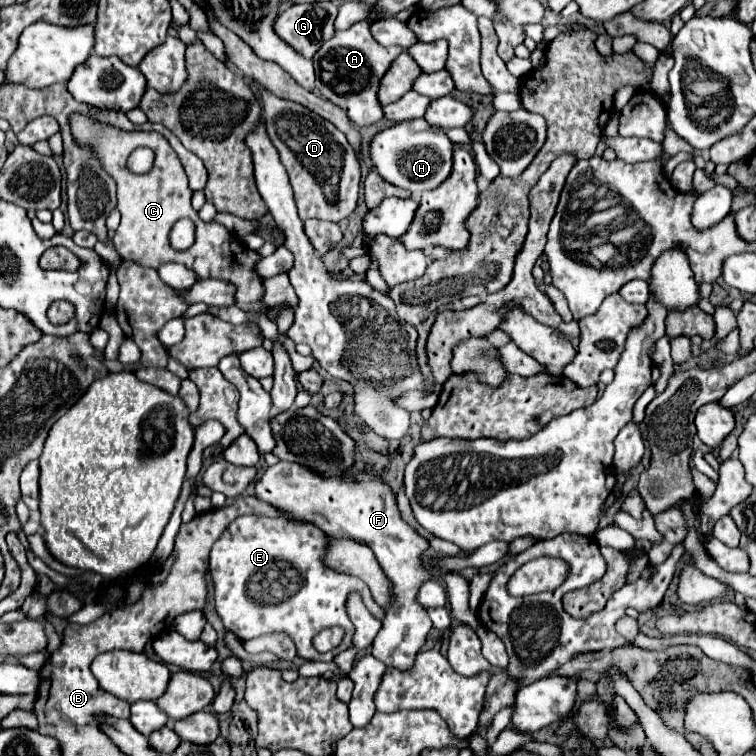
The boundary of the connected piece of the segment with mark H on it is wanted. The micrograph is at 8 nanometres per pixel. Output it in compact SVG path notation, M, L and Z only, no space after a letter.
M405 120L379 132L371 142L371 160L375 170L399 188L409 190L413 196L433 190L449 178L453 170L453 144L445 130L429 126L425 120Z

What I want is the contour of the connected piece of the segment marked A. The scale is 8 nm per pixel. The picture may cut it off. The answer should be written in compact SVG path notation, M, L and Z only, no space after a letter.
M357 22L347 30L335 32L335 36L329 42L325 42L325 46L321 46L321 50L317 50L317 54L313 56L313 64L317 70L315 88L323 98L343 108L355 126L371 126L383 118L381 106L377 102L379 78L383 78L389 64L401 52L401 46L379 48L379 44L369 34L369 26L361 26Z

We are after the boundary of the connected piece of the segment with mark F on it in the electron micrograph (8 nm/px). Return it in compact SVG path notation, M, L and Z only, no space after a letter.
M281 462L261 474L255 484L255 496L289 512L295 520L315 524L329 536L353 538L373 550L381 568L395 586L395 604L387 610L383 626L373 642L373 656L389 668L409 670L415 654L425 644L427 632L431 630L431 620L425 608L415 602L417 588L421 582L429 580L429 572L421 566L429 542L401 520L389 486L381 484L377 476L361 474L355 478L351 472L325 480L299 464Z

